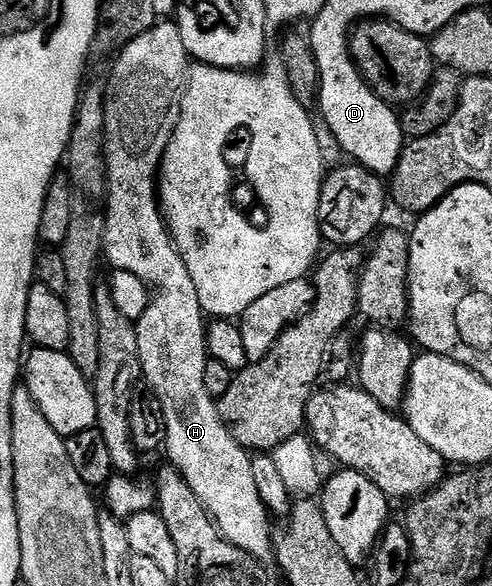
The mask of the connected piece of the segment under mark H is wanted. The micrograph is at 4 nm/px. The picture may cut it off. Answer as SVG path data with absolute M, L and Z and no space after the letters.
M166 20L156 26L152 26L149 30L143 31L138 38L132 38L130 42L124 43L124 45L120 47L119 53L121 53L121 55L118 56L113 67L109 70L109 82L106 81L104 83L105 140L103 145L105 148L105 177L109 180L109 191L105 197L105 249L103 251L103 258L106 263L110 262L110 267L112 267L113 270L131 272L131 276L139 276L139 280L143 280L143 284L149 287L151 291L149 307L146 308L143 312L143 316L135 325L137 328L137 339L139 340L139 360L141 361L141 373L143 375L144 385L152 390L163 408L163 416L165 417L165 444L163 450L164 453L169 453L168 461L183 476L183 480L189 485L191 492L195 492L195 496L199 496L203 508L209 513L210 518L216 522L218 532L231 544L235 544L243 552L250 554L252 558L265 560L265 557L267 557L268 554L270 557L275 550L275 542L271 537L271 534L269 538L269 522L271 523L271 515L269 511L266 510L263 500L259 496L259 488L255 488L255 476L251 472L253 458L251 457L250 451L244 450L243 447L233 439L231 432L225 426L225 421L219 416L217 402L209 395L207 388L205 387L203 381L203 368L207 361L207 315L199 304L199 292L195 292L195 280L191 280L191 272L187 272L187 264L183 260L183 256L179 256L177 246L169 234L169 225L165 223L165 215L161 213L161 203L159 201L159 182L157 177L167 144L173 139L173 133L179 124L181 105L183 104L183 96L185 95L185 83L189 81L189 71L191 69L189 47L183 44L180 25Z

